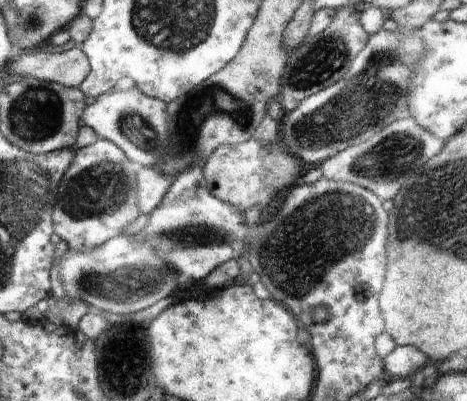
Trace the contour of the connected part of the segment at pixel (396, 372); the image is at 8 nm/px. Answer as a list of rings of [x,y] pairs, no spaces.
[[[397,346],[391,354],[382,360],[385,371],[399,379],[413,377],[415,372],[423,370],[430,359],[415,346]]]

